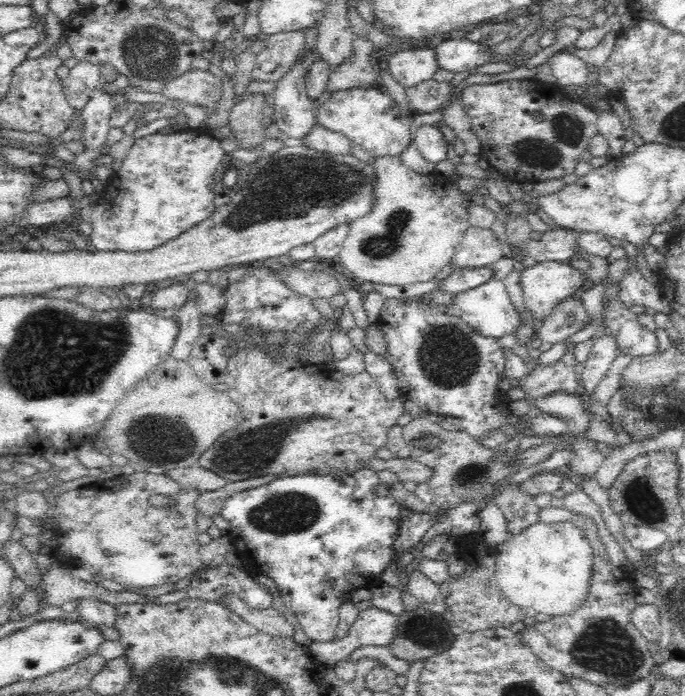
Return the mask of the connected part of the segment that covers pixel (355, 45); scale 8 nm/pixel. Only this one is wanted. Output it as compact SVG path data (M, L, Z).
M356 36L352 41L352 54L331 70L327 90L332 92L357 87L379 87L379 74L370 61L375 47L371 40Z

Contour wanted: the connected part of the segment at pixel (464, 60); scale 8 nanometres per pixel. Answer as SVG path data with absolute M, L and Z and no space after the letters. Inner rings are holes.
M460 34L445 39L434 48L434 51L438 68L444 68L454 74L492 62L495 55L490 47L463 38Z

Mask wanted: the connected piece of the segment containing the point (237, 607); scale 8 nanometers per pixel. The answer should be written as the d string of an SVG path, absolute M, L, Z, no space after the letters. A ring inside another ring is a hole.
M232 593L225 594L219 603L224 608L235 612L244 622L250 623L250 626L266 634L282 638L293 638L294 636L292 624L284 617L284 614L273 607L252 609L244 600Z

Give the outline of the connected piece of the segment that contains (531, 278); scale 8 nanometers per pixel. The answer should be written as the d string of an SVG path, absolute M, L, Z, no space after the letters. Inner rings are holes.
M545 260L537 263L521 272L520 283L524 292L524 308L531 315L530 320L538 325L544 322L552 314L554 308L569 297L575 297L583 293L584 284L587 282L587 274L576 270L569 263Z

